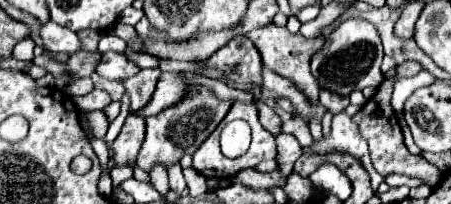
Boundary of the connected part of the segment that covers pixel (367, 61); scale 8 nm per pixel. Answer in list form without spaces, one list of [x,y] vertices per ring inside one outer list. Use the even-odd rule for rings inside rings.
[[[349,17],[325,39],[325,45],[313,55],[311,73],[315,75],[321,87],[339,95],[349,95],[353,89],[381,85],[383,81],[381,59],[383,47],[377,29],[361,17]]]

